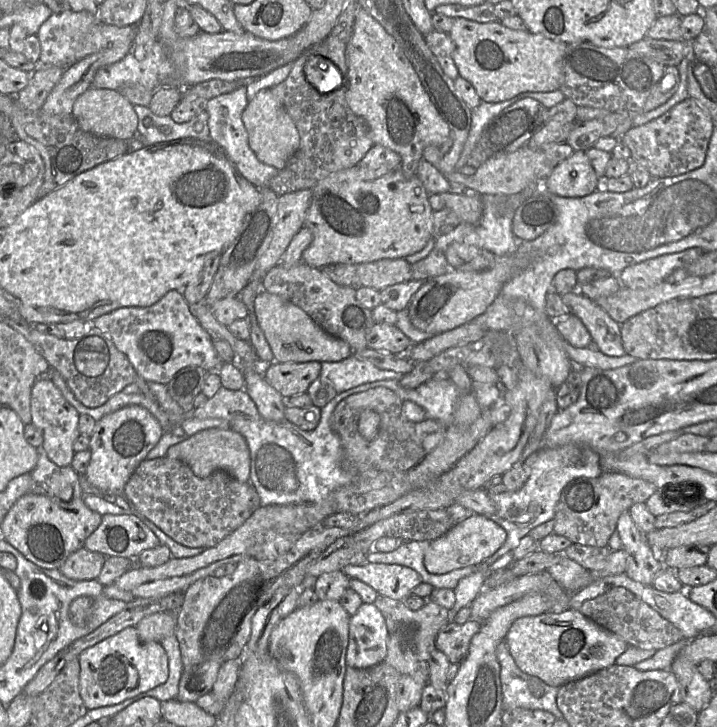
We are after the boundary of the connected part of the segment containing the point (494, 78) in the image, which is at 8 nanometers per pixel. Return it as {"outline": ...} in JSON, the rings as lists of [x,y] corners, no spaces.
{"outline":[[[454,18],[450,37],[453,59],[461,77],[469,81],[484,102],[497,103],[523,92],[552,92],[562,82],[567,43],[530,31],[512,30],[495,21],[479,23]]]}

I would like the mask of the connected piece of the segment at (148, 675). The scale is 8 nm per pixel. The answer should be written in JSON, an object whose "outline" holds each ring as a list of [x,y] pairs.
{"outline":[[[136,627],[125,628],[119,633],[97,643],[83,651],[77,659],[80,664],[80,696],[88,710],[115,705],[140,693],[149,691],[164,684],[169,675],[168,657],[161,644],[159,642],[141,640]]]}

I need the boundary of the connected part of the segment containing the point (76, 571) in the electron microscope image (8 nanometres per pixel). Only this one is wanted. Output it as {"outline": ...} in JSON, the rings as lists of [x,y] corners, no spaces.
{"outline":[[[83,547],[72,553],[59,570],[65,577],[72,580],[94,580],[100,575],[106,558],[101,553],[92,552]]]}

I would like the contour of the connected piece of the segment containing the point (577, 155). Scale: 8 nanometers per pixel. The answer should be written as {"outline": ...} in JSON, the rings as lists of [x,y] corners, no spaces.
{"outline":[[[574,151],[546,178],[546,186],[549,192],[558,196],[583,197],[596,191],[602,181],[586,152]]]}

